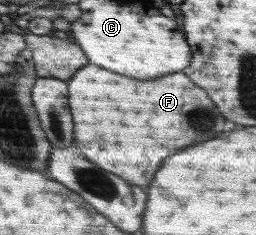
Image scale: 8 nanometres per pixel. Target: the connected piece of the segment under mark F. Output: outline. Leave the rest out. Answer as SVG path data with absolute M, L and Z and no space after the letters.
M86 65L78 77L70 78L70 105L74 105L74 121L78 121L76 147L102 169L118 173L118 177L126 177L132 185L148 187L166 157L184 147L204 143L224 131L224 117L208 97L206 90L196 87L184 73L172 73L158 81L136 81L98 65Z

